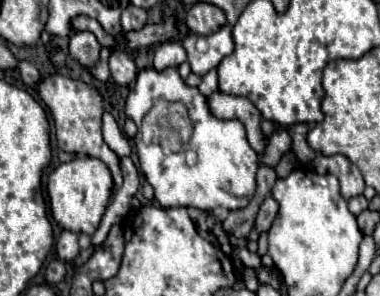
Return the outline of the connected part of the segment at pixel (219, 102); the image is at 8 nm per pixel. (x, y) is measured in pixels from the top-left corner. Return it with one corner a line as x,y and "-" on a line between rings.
222,91
212,93
208,99
210,99
210,109
214,111
214,115
218,115
218,119
236,117
238,121
242,121
242,125
246,127
246,133
248,133
250,147
254,147
254,151
258,155
262,155
268,145
268,139
262,133
262,127
260,127
262,115
254,107
254,103
246,97
234,97
234,95
226,95

